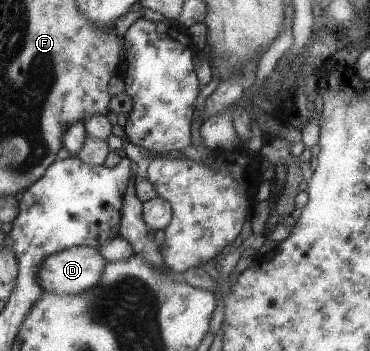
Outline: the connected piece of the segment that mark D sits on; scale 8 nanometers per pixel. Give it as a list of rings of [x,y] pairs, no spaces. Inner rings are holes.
[[[84,245],[64,248],[50,254],[38,268],[36,278],[44,293],[72,296],[82,294],[94,284],[104,270],[106,261],[98,250]]]

